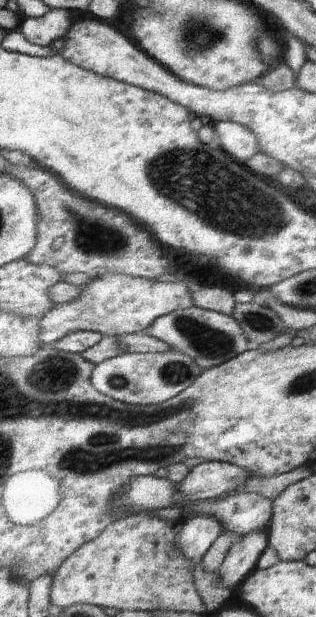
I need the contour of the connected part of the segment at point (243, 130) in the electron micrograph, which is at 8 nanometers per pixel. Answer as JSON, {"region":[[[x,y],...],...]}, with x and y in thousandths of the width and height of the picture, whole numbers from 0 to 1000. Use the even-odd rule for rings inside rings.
{"region":[[[690,196],[674,201],[690,237],[759,267],[820,245],[813,220],[769,201],[741,196]]]}

